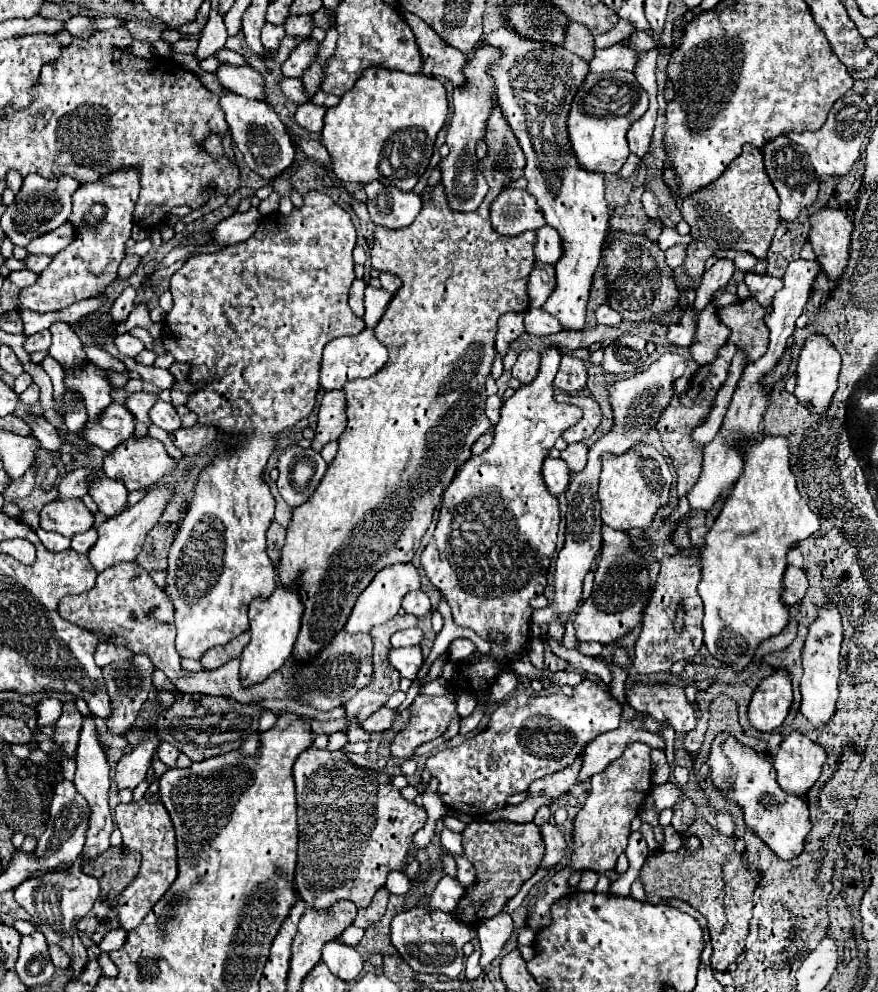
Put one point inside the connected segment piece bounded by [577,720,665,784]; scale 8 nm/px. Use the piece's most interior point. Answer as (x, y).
(604, 749)

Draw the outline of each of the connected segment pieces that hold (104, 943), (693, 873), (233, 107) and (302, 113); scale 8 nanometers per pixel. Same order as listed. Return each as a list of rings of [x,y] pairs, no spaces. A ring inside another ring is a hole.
[[[122,928],[111,930],[101,941],[99,948],[106,953],[119,950],[125,943],[126,935],[127,931]]]
[[[699,816],[683,834],[683,844],[677,852],[661,852],[651,856],[649,862],[645,862],[643,870],[641,870],[641,882],[645,886],[647,892],[647,902],[649,904],[661,904],[661,900],[667,900],[671,896],[675,896],[677,900],[687,902],[689,906],[693,906],[697,912],[701,912],[707,918],[707,928],[709,928],[709,938],[711,938],[711,946],[713,952],[711,955],[711,967],[713,970],[725,972],[729,968],[729,964],[733,964],[737,960],[739,954],[745,952],[745,938],[749,934],[749,920],[753,918],[753,892],[757,886],[757,872],[747,868],[743,854],[735,852],[735,838],[733,836],[723,836],[719,830],[711,828],[703,816]],[[689,836],[699,838],[701,846],[697,852],[687,852],[685,842]]]
[[[229,92],[219,98],[219,106],[225,112],[225,120],[229,124],[229,130],[233,134],[237,148],[241,150],[247,166],[253,172],[257,172],[265,180],[273,180],[293,164],[295,148],[293,148],[291,136],[287,134],[285,124],[279,120],[275,110],[267,102],[247,100],[245,96]]]
[[[305,102],[297,108],[297,114],[295,114],[295,120],[307,128],[309,132],[321,132],[323,128],[323,116],[325,116],[325,108],[321,106],[315,106],[313,102]]]

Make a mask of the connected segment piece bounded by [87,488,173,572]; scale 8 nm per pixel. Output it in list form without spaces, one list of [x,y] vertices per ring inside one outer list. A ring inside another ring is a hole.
[[[153,488],[147,492],[147,496],[137,502],[135,506],[131,506],[129,510],[125,510],[123,514],[115,516],[115,518],[109,518],[105,524],[101,524],[97,528],[99,532],[99,540],[97,544],[89,550],[89,560],[91,564],[95,566],[97,572],[103,572],[105,568],[117,564],[117,562],[127,562],[127,560],[135,560],[135,556],[141,552],[141,546],[145,542],[145,536],[147,532],[161,520],[169,500],[173,496],[173,490],[171,488]]]

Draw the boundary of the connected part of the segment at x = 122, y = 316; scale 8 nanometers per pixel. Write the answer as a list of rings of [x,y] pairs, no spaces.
[[[125,288],[121,292],[121,296],[113,302],[111,318],[115,322],[125,322],[129,316],[129,306],[133,306],[133,300],[135,300],[135,288]]]

